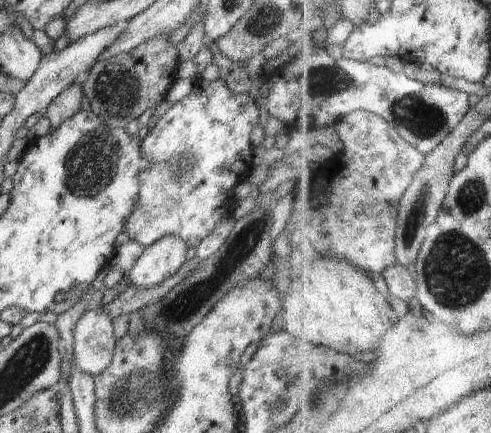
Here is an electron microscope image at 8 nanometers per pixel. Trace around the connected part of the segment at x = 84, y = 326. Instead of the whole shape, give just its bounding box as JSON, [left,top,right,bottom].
[74,307,117,379]

